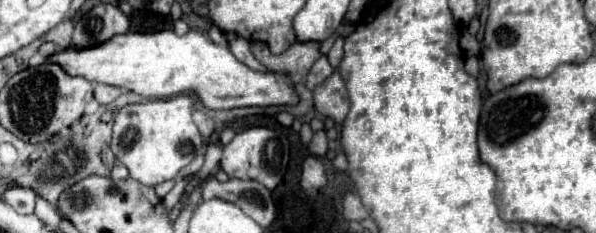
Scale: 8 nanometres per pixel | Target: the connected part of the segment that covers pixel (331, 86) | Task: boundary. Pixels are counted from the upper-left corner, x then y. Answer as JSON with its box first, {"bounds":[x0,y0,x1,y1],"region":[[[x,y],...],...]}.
{"bounds":[313,71,349,123],"region":[[[337,71],[325,83],[315,87],[313,97],[315,97],[315,109],[321,115],[331,117],[335,123],[345,121],[349,111],[349,99],[347,99],[345,83]]]}

